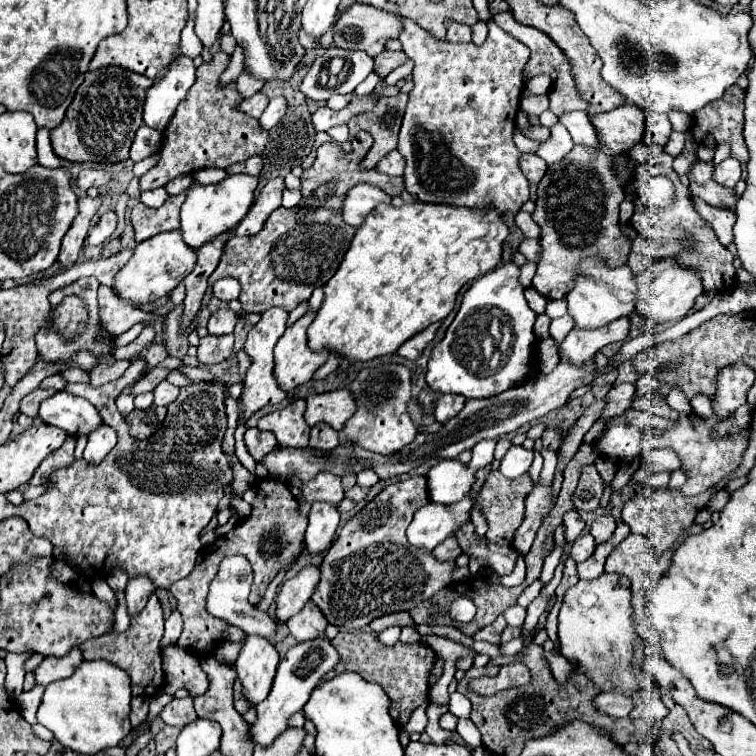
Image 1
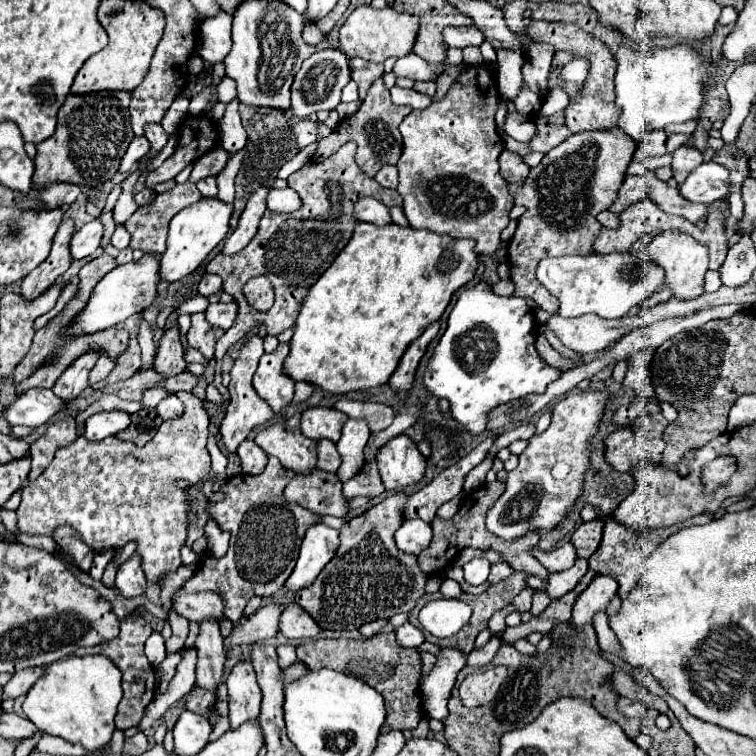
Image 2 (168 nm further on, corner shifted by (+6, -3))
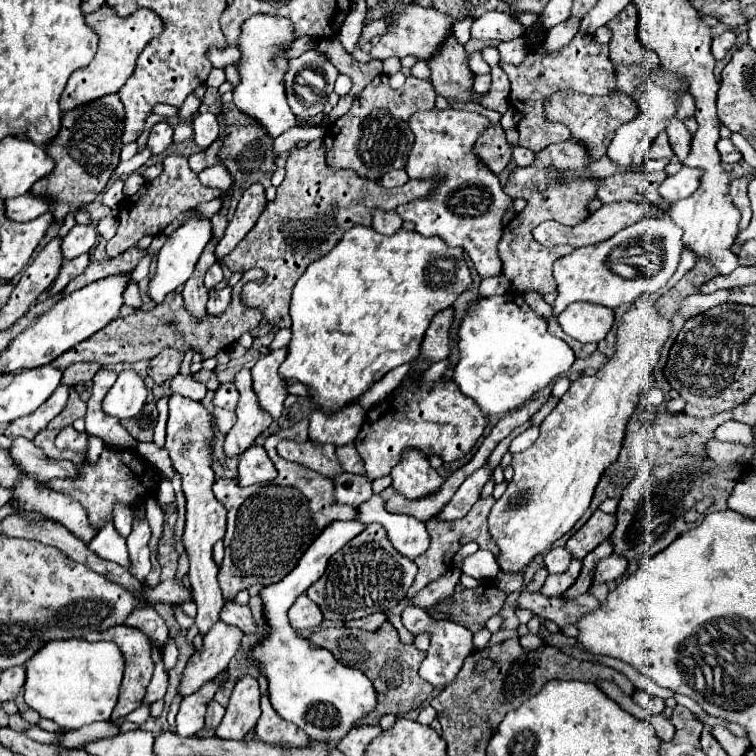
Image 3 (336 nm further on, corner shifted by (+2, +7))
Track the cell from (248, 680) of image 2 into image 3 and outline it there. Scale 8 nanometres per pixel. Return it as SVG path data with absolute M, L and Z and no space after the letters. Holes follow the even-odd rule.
M241 678L231 694L227 712L215 730L217 738L223 740L243 740L257 724L261 716L259 708L259 684L255 678Z

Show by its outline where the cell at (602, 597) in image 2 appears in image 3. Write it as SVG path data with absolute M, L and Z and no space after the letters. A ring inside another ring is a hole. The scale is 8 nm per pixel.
M611 554L607 558L601 558L597 568L595 568L595 580L597 582L611 582L623 576L623 572L627 570L627 560L623 556Z

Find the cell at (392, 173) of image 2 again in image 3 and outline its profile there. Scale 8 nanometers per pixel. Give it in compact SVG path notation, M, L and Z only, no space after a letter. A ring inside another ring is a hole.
M393 170L393 172L387 172L387 174L379 180L379 184L383 184L383 188L395 188L395 186L405 184L407 180L409 180L409 176L407 176L405 170Z

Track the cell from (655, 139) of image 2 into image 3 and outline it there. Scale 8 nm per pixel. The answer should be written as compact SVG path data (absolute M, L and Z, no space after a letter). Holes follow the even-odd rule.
M661 132L653 144L651 144L651 150L649 150L649 158L671 158L673 156L673 150L669 146L669 140L667 140L667 134Z

